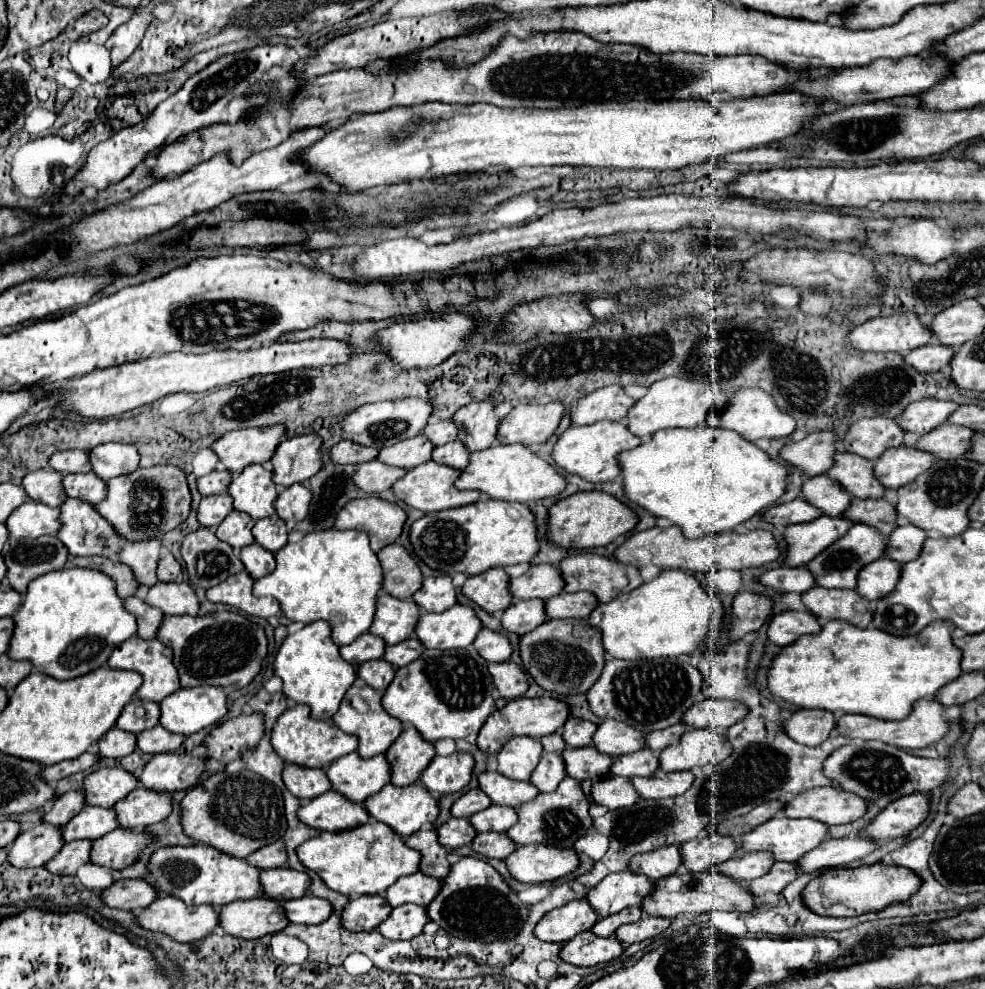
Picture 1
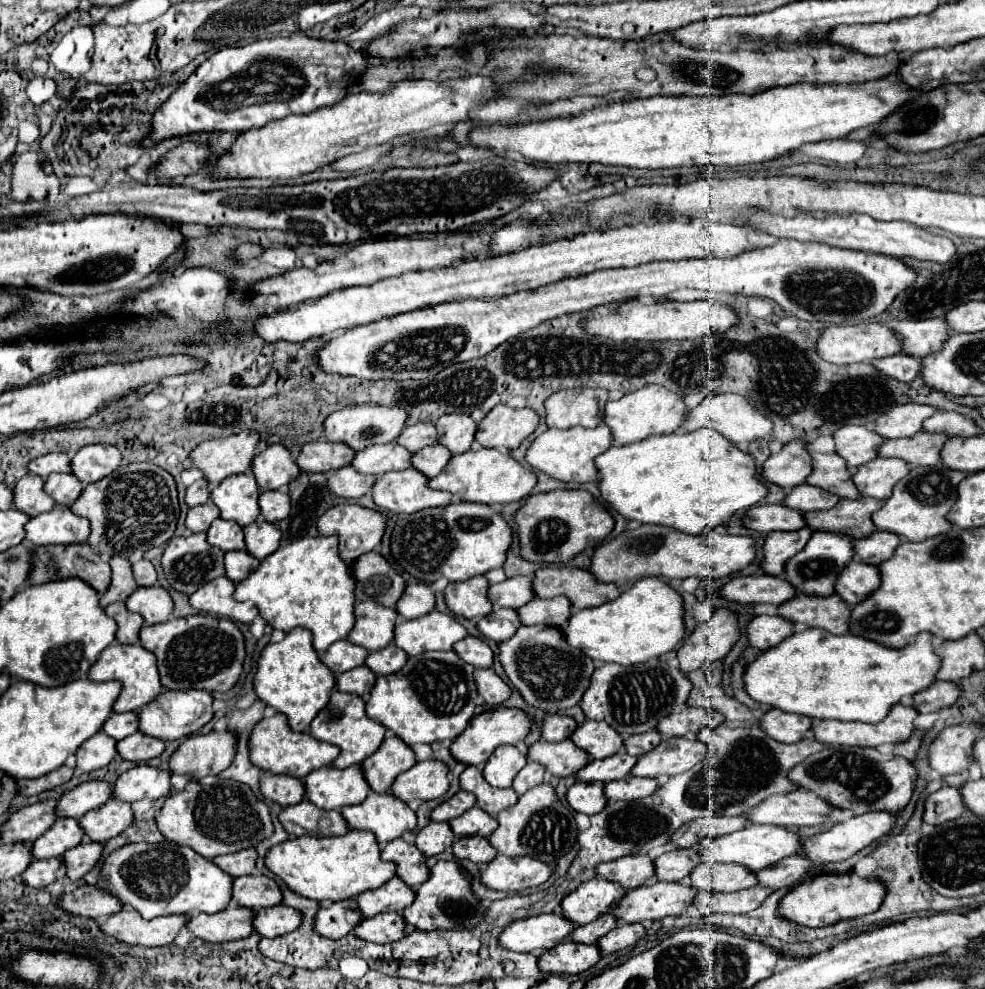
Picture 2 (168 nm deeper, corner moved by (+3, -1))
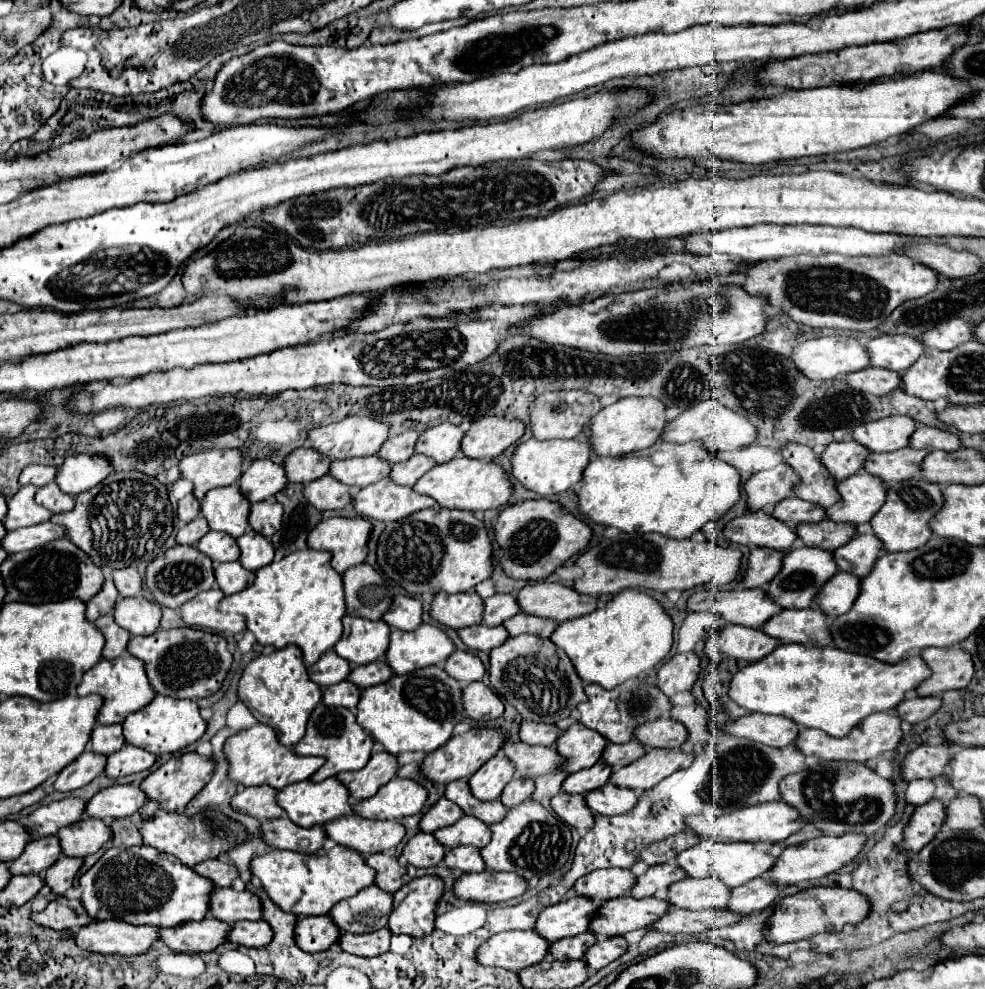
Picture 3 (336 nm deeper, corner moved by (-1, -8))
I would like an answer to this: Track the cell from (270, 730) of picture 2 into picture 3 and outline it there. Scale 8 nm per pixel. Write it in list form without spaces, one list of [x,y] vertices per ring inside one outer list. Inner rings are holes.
[[[254,724],[248,730],[242,730],[234,736],[230,736],[224,744],[224,756],[228,760],[228,778],[240,786],[270,786],[270,788],[286,788],[290,784],[308,780],[312,772],[316,772],[324,758],[312,758],[312,756],[296,756],[292,748],[284,748],[282,744],[276,744],[276,734],[266,724]]]

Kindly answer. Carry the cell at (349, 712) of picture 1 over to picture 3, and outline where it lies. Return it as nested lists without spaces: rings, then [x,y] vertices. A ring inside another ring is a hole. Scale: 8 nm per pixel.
[[[318,704],[308,718],[306,734],[294,746],[294,752],[298,756],[322,756],[326,760],[322,764],[322,768],[318,768],[310,778],[312,782],[314,780],[320,782],[320,780],[326,780],[326,778],[330,778],[338,772],[344,772],[344,770],[360,770],[372,754],[372,744],[374,744],[374,740],[356,724],[352,710],[328,708],[324,704]]]

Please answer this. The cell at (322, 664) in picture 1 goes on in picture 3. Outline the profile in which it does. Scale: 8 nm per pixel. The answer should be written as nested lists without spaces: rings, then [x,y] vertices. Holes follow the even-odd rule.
[[[286,646],[284,650],[276,650],[268,656],[256,656],[244,666],[238,680],[238,700],[248,706],[258,722],[274,728],[278,742],[288,748],[298,744],[304,736],[304,726],[308,722],[308,716],[312,714],[312,708],[316,708],[316,704],[320,702],[320,696],[322,690],[318,684],[312,684],[308,680],[302,652],[296,646]]]

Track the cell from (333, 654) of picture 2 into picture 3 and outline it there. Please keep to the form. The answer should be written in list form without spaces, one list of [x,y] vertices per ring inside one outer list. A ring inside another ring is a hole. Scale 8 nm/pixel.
[[[328,650],[320,656],[316,664],[308,668],[308,676],[312,682],[316,682],[320,688],[326,688],[328,684],[342,682],[350,672],[350,664],[344,658],[338,658],[336,652]]]

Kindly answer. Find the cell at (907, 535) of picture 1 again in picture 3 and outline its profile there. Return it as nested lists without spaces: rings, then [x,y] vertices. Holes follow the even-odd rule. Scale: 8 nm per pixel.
[[[854,534],[848,544],[832,552],[838,570],[850,572],[858,578],[864,578],[872,570],[872,564],[880,554],[880,540],[876,540],[874,534]]]

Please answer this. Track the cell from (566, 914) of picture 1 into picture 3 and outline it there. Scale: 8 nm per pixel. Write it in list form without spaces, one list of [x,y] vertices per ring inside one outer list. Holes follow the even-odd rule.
[[[510,930],[500,932],[486,940],[476,950],[476,962],[482,966],[494,966],[504,968],[510,972],[520,972],[522,968],[528,968],[548,954],[548,944],[536,936],[532,930]]]

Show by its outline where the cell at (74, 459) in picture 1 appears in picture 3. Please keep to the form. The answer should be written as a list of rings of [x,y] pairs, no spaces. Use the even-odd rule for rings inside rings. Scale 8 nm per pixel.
[[[26,466],[18,478],[18,484],[20,486],[26,486],[26,484],[32,484],[36,488],[42,488],[46,486],[48,482],[54,480],[54,474],[56,474],[56,468],[54,466]]]

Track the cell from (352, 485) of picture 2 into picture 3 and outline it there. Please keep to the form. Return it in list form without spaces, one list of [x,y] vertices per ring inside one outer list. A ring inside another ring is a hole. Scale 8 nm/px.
[[[328,474],[306,484],[302,494],[304,494],[304,500],[314,508],[318,508],[320,512],[338,510],[352,502],[350,488],[344,488],[344,484],[340,484],[338,480],[332,480],[332,476]]]

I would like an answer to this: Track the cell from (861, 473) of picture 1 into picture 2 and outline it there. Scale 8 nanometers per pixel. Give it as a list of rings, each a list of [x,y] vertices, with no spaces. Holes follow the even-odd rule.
[[[814,453],[812,459],[814,459],[814,471],[806,479],[808,485],[820,487],[842,499],[860,497],[860,491],[856,491],[856,485],[852,483],[852,473],[848,471],[846,461],[838,453],[830,453],[830,455]]]

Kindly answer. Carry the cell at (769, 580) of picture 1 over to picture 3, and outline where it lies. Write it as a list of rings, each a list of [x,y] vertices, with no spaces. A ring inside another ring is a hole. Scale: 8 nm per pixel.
[[[742,588],[726,592],[702,590],[686,600],[686,608],[690,612],[714,612],[728,624],[746,628],[762,628],[766,620],[770,620],[782,610],[776,608],[770,600],[766,600],[764,588]]]

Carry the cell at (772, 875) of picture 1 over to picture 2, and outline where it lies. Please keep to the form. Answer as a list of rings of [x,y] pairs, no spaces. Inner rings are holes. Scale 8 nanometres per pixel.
[[[754,885],[750,889],[740,889],[736,893],[702,891],[694,905],[702,915],[748,913],[748,911],[756,909],[770,893],[772,893],[772,887],[764,887],[764,885]]]

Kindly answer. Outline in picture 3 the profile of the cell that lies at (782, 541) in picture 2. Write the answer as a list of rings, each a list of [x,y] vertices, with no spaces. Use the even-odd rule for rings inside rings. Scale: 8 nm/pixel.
[[[752,548],[748,556],[748,570],[744,572],[746,588],[764,588],[780,570],[784,554],[768,548]]]

